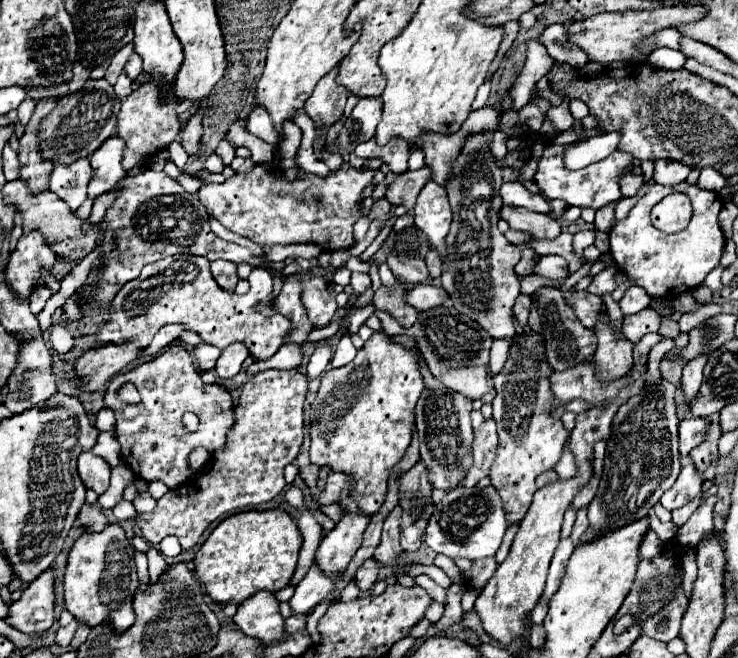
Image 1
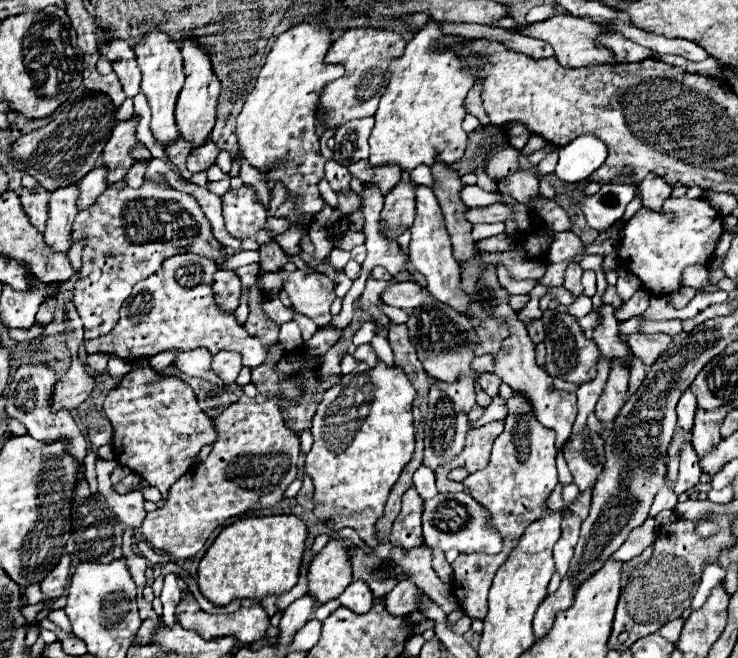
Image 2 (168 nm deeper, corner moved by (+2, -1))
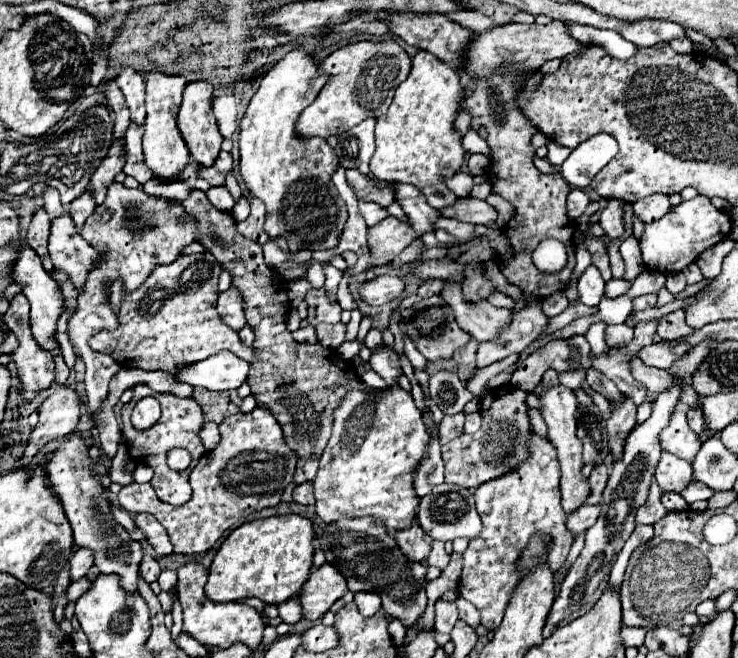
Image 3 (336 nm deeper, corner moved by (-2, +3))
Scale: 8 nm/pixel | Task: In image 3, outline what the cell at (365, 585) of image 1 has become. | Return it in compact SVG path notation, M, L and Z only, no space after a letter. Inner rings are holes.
M356 592L354 602L362 616L372 616L380 610L380 598L374 592Z

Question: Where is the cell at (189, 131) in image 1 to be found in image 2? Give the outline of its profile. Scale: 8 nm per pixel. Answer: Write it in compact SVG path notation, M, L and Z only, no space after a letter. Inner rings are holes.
M208 140L204 146L200 146L200 148L194 148L192 150L192 154L188 156L188 170L192 172L192 174L196 174L196 172L204 172L204 170L208 170L214 162L216 162L216 158L218 158L218 146L212 142L212 140Z

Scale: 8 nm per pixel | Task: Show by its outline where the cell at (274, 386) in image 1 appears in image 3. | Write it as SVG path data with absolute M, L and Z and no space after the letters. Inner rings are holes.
M256 406L248 414L234 414L220 426L220 444L206 452L190 472L192 498L174 508L164 508L156 514L158 522L168 530L176 554L200 554L210 550L224 530L240 524L248 514L278 506L284 488L292 482L298 456L288 448L284 432L268 408ZM212 460L224 460L220 466ZM258 494L258 496L256 496Z

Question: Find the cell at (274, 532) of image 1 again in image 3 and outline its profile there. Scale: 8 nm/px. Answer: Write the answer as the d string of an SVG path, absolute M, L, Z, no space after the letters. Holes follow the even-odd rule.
M298 514L260 518L234 528L212 560L206 596L212 602L232 602L244 596L256 596L264 604L280 604L296 596L312 568L312 540L312 522Z

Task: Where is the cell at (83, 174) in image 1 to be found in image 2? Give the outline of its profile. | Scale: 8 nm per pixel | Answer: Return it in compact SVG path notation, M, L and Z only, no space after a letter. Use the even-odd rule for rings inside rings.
M78 186L58 188L50 196L48 226L44 232L44 240L54 252L68 254L70 250L70 230L74 216L78 214L76 200L78 200Z

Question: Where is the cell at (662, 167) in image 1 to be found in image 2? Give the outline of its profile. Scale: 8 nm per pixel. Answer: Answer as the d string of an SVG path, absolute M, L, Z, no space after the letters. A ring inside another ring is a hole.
M646 176L646 180L638 186L638 196L642 200L642 206L644 208L650 208L654 212L660 212L662 210L662 204L664 200L670 196L672 192L672 186L666 184L666 180L662 180L660 176Z

